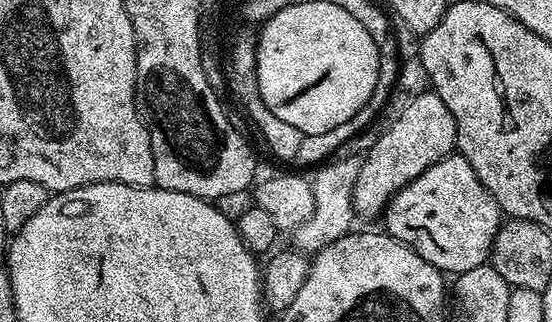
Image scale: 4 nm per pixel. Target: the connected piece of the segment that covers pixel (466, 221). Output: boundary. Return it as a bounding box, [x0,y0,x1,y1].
[385,154,501,274]

